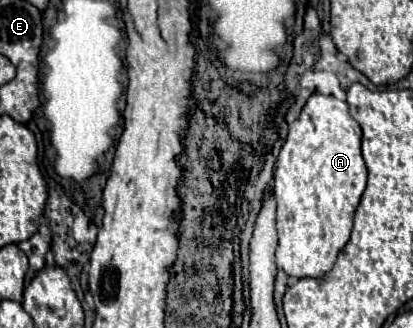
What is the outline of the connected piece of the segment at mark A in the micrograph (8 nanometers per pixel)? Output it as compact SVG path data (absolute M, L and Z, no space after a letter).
M312 93L304 103L300 117L290 125L288 137L274 169L274 197L278 203L278 247L276 265L290 277L324 277L336 263L336 255L348 243L352 217L366 187L366 165L360 151L362 129L348 111L348 105L332 95Z

